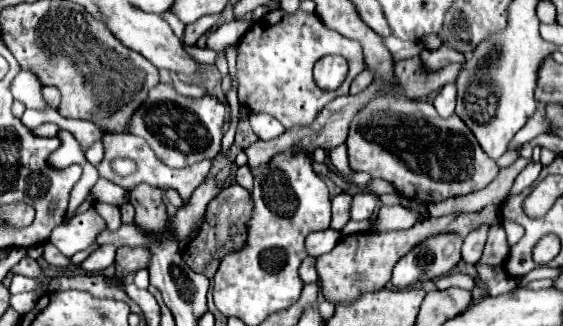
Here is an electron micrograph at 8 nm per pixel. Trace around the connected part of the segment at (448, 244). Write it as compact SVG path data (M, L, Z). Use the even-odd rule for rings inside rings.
M440 233L440 237L428 237L428 241L412 247L408 255L396 263L392 285L402 289L418 281L448 275L462 259L462 243L464 239L456 237L456 233Z

